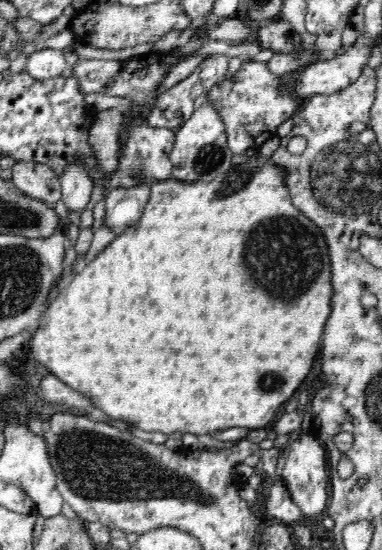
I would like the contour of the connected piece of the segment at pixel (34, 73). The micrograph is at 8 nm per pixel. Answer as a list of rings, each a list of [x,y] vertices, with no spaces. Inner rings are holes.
[[[38,49],[28,56],[25,72],[37,81],[59,77],[68,67],[64,54],[63,50],[58,49]]]

